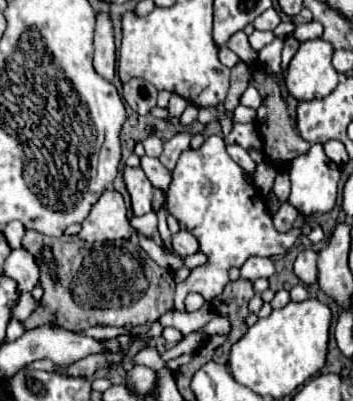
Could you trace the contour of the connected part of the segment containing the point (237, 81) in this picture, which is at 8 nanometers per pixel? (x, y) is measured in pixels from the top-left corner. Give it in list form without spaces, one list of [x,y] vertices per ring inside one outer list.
[[[236,63],[232,67],[232,77],[230,77],[230,89],[228,89],[228,95],[226,95],[226,101],[224,101],[224,109],[228,113],[234,111],[234,107],[238,105],[238,99],[240,95],[246,91],[248,87],[248,79],[250,79],[250,67],[246,63]]]

